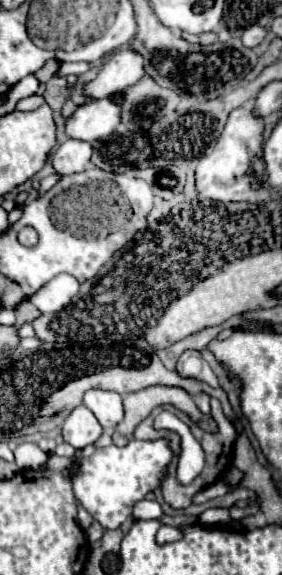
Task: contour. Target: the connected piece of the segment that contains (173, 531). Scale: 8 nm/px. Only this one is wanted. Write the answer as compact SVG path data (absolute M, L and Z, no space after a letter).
M162 525L156 534L156 542L159 545L164 545L169 542L174 542L183 537L183 534L176 527Z

